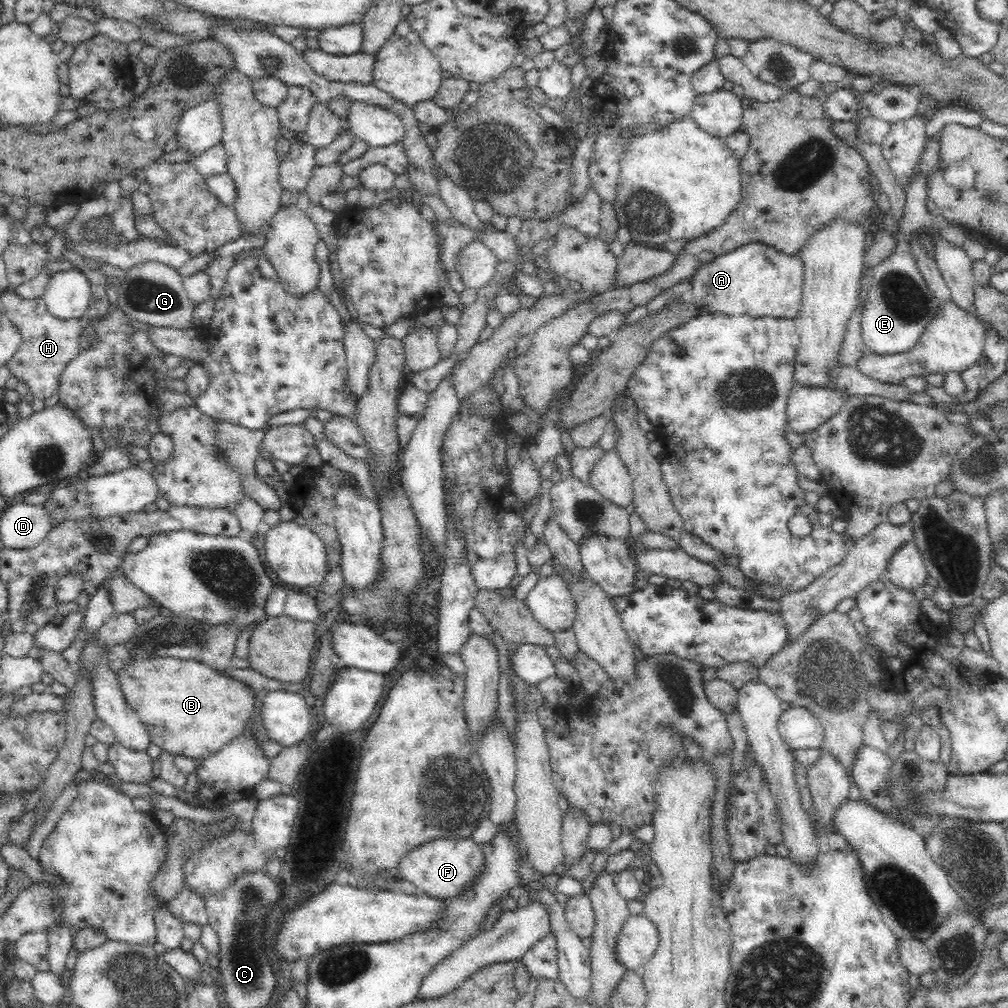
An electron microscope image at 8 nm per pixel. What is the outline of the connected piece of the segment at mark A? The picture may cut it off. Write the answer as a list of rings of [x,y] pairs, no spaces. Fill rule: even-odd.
[[[750,242],[701,264],[692,273],[689,281],[692,285],[690,299],[699,314],[705,312],[710,315],[747,315],[751,318],[770,316],[794,319],[798,316],[797,312],[801,307],[803,264],[797,254],[789,255],[772,246],[766,246],[760,242]]]

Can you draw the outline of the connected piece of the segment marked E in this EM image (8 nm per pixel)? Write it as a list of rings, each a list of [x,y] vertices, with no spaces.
[[[908,232],[894,233],[894,252],[873,268],[867,299],[863,304],[861,337],[867,351],[880,355],[906,352],[916,346],[924,329],[936,317],[940,306],[928,288],[909,249]]]

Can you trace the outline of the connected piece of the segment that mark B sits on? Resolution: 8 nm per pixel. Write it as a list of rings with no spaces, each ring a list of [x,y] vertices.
[[[168,656],[144,660],[131,658],[115,673],[124,698],[148,730],[152,744],[172,755],[180,754],[196,760],[207,757],[250,725],[254,691],[242,681],[200,662]]]

